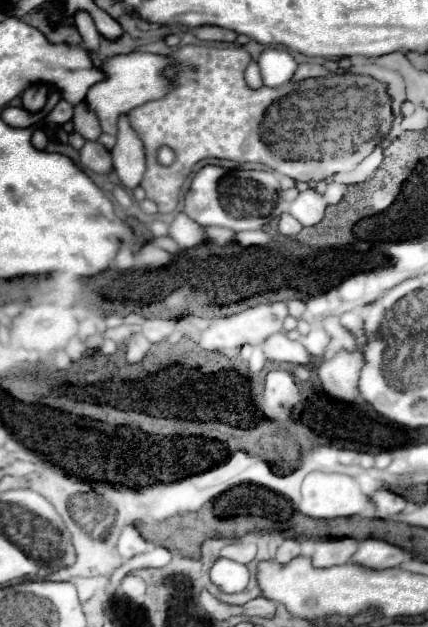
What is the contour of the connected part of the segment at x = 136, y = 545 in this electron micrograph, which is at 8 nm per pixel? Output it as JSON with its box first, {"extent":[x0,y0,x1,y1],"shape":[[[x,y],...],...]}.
{"extent":[117,529,147,559],"shape":[[[125,529],[119,537],[119,543],[117,543],[117,549],[121,553],[123,559],[131,559],[135,557],[137,553],[143,553],[147,551],[147,543],[133,531],[133,529]]]}

